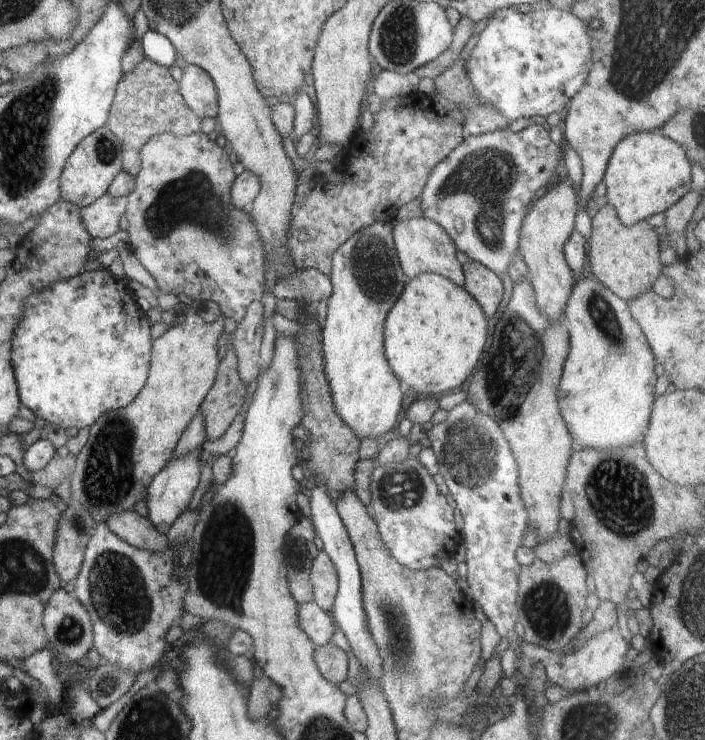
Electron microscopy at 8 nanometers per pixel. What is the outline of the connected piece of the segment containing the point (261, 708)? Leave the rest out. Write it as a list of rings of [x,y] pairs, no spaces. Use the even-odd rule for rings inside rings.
[[[260,668],[254,670],[254,682],[250,686],[248,698],[248,716],[252,720],[261,720],[275,711],[276,704],[280,701],[282,692],[273,684]]]

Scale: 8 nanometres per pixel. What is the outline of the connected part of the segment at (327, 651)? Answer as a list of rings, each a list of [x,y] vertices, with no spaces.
[[[314,645],[313,660],[315,666],[330,683],[340,683],[347,680],[348,656],[345,649],[328,645]]]

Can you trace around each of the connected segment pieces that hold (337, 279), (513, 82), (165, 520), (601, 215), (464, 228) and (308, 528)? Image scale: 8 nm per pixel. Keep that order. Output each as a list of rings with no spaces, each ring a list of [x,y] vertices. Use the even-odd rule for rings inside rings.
[[[375,221],[352,234],[331,256],[329,278],[333,290],[327,299],[326,324],[321,330],[323,364],[334,411],[358,440],[377,439],[388,433],[395,425],[404,398],[405,387],[393,376],[383,346],[385,319],[409,282],[397,259],[392,228],[392,222]]]
[[[518,8],[514,9],[499,9],[495,11],[486,22],[486,28],[476,36],[467,51],[467,72],[470,78],[473,92],[476,97],[486,104],[490,104],[503,118],[508,121],[516,121],[520,118],[531,118],[534,116],[547,117],[552,113],[560,113],[561,110],[569,103],[569,101],[580,91],[580,88],[587,81],[587,75],[592,67],[591,60],[591,24],[584,23],[579,17],[571,14],[570,11],[559,10],[558,8],[546,8],[546,10],[536,10],[523,14]]]
[[[200,448],[186,455],[172,457],[164,468],[153,477],[148,488],[148,497],[145,500],[149,511],[147,518],[159,532],[168,533],[174,521],[187,510],[187,506],[198,488],[201,468],[204,466],[199,454]]]
[[[610,204],[601,210],[592,211],[592,236],[588,251],[588,275],[598,280],[622,301],[630,302],[649,292],[652,290],[652,283],[661,276],[661,251],[654,228],[645,221],[633,226],[621,224]]]
[[[532,125],[521,132],[511,132],[507,129],[498,129],[496,131],[489,131],[480,135],[465,134],[462,143],[450,152],[431,172],[424,186],[423,192],[419,197],[421,201],[421,210],[424,219],[429,219],[431,222],[438,224],[446,233],[447,236],[454,242],[455,248],[463,253],[466,253],[471,260],[478,262],[487,270],[494,272],[496,276],[502,277],[506,273],[511,264],[512,258],[519,250],[519,231],[523,224],[526,214],[529,212],[530,202],[534,200],[538,190],[544,190],[546,187],[551,187],[550,182],[559,179],[564,174],[564,154],[562,148],[556,145],[550,139],[549,132],[547,132],[540,125]]]
[[[310,518],[294,522],[283,539],[283,556],[287,584],[292,599],[298,604],[313,601],[310,572],[319,554],[314,544],[315,531]]]

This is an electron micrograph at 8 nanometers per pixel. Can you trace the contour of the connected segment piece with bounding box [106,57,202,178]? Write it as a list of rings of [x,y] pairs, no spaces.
[[[146,57],[134,70],[124,74],[115,91],[106,127],[120,142],[123,172],[134,178],[141,168],[141,149],[149,139],[168,132],[177,136],[189,136],[200,130],[202,119],[188,109],[180,93],[179,82],[174,80],[170,69]]]

